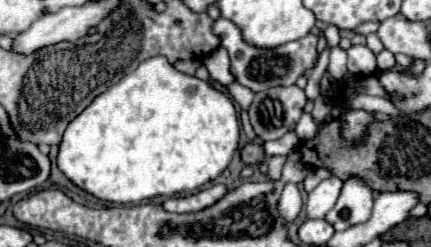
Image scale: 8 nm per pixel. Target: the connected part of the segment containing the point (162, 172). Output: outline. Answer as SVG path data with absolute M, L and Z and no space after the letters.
M153 56L143 60L135 72L123 76L123 80L99 94L69 122L59 144L57 166L75 186L99 200L135 204L155 196L197 192L227 168L237 148L239 120L233 102L207 82L175 70L165 56Z

